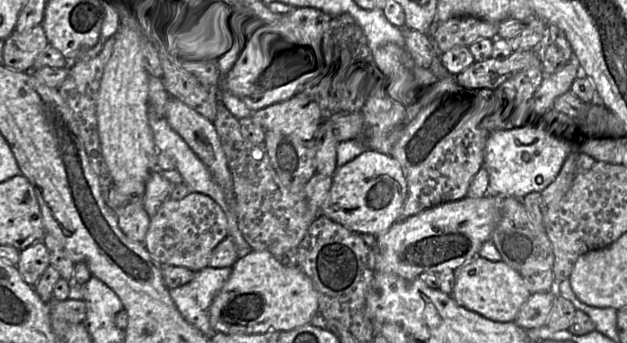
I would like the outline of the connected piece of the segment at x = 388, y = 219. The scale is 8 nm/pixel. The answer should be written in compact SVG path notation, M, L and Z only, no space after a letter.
M367 149L337 168L321 214L354 233L376 238L399 220L406 196L407 184L399 162L389 155Z

